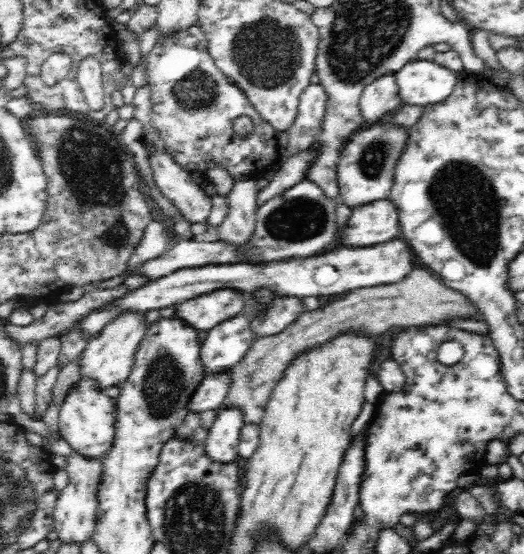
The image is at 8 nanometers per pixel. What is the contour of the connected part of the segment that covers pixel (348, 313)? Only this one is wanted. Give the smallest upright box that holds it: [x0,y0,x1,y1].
[221,269,483,424]

